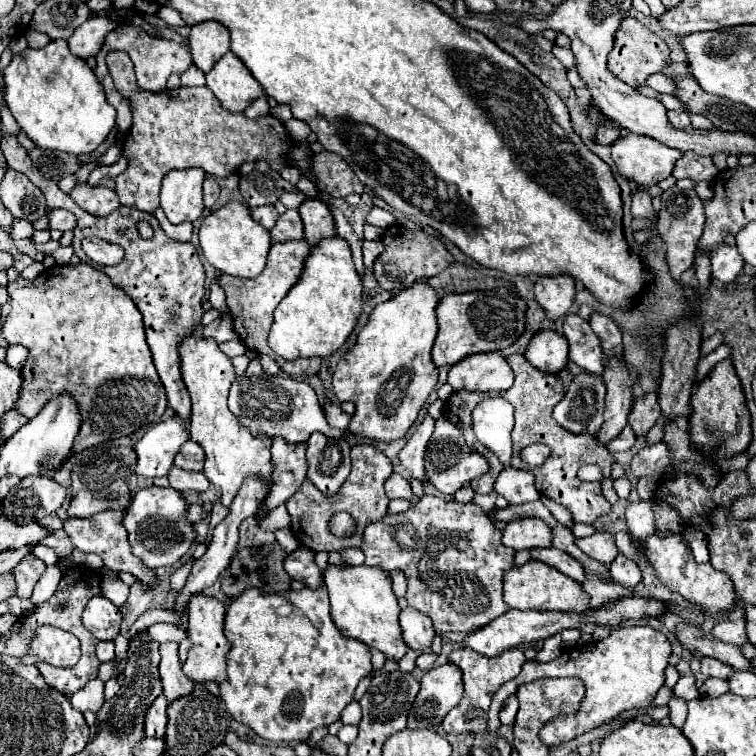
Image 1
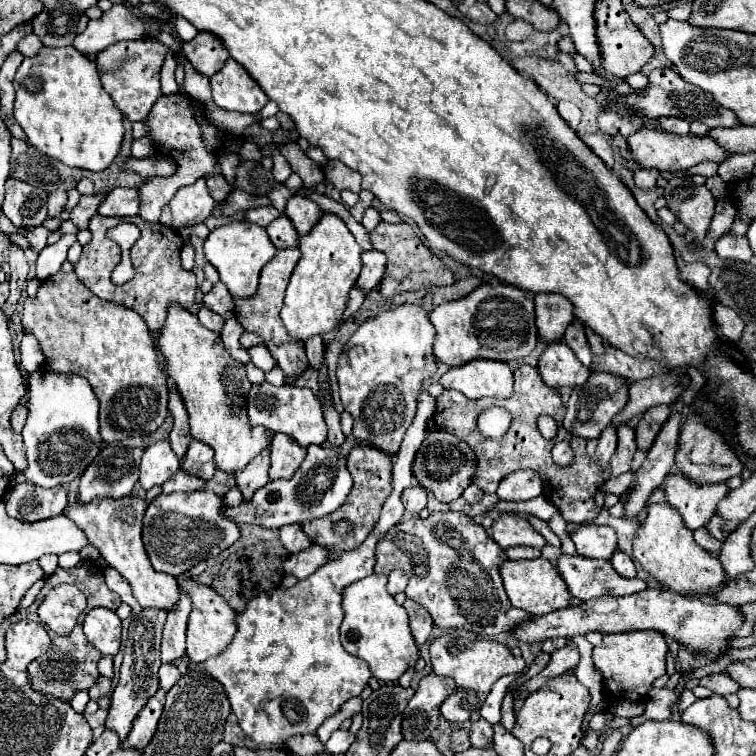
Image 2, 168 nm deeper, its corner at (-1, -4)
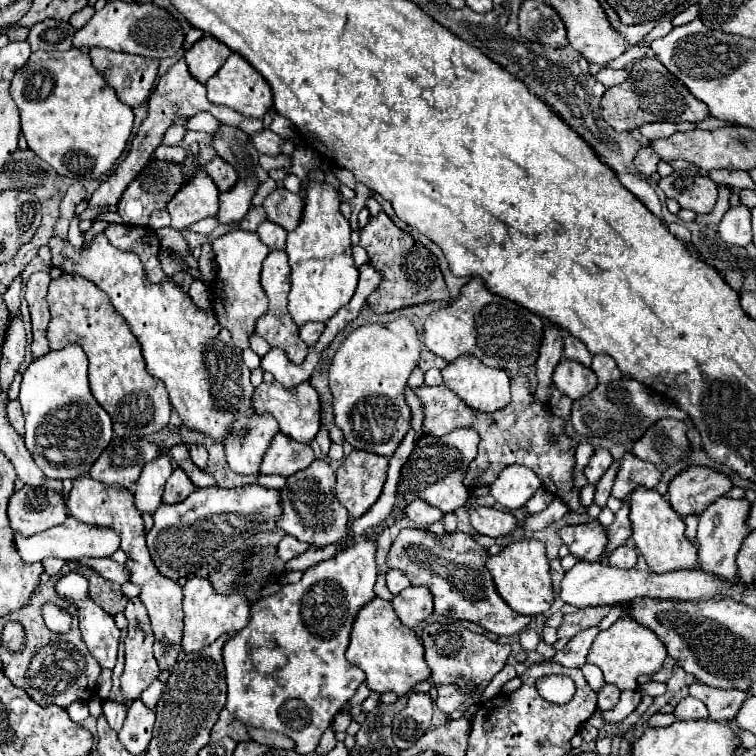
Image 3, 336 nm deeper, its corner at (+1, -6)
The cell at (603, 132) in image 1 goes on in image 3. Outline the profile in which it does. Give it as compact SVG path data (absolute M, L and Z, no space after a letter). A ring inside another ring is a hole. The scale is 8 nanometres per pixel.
M655 57L637 59L631 69L627 81L621 85L609 87L601 97L601 115L615 131L633 131L651 121L703 121L707 117L707 107L697 101L685 85L673 77Z

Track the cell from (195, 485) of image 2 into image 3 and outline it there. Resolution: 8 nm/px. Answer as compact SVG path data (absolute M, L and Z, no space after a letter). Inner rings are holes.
M177 467L171 473L171 477L167 479L167 487L163 491L163 503L169 503L169 505L179 503L179 501L183 501L193 491L195 491L195 485L189 481L189 477L185 475L185 471Z

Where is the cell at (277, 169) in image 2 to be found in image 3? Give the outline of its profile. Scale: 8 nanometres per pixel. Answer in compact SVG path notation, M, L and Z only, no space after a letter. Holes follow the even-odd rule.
M263 129L263 131L255 133L255 135L251 135L251 141L253 141L253 145L257 147L259 153L277 155L279 149L281 149L281 143L283 143L285 139L279 137L279 135L275 135L275 133L269 131L269 129Z

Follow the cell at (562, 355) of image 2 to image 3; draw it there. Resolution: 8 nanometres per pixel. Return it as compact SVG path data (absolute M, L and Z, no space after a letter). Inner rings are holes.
M563 359L557 365L557 371L553 373L553 383L571 401L577 401L583 395L589 395L599 385L593 369L581 363L573 363L569 359Z

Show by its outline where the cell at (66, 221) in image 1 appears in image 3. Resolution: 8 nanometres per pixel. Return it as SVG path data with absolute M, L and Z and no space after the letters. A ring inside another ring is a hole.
M179 59L173 67L169 67L169 71L159 79L157 87L155 87L155 93L151 95L149 99L149 113L145 117L145 121L141 123L135 139L133 139L133 145L131 145L131 151L129 155L123 159L123 163L113 171L113 175L109 175L109 179L105 179L97 191L93 193L93 197L89 199L89 207L107 207L107 205L115 205L119 203L125 187L141 173L141 169L145 167L145 163L151 159L151 155L155 153L155 149L161 145L161 139L165 135L165 131L173 125L175 119L191 119L193 115L201 113L201 111L207 111L211 113L213 117L217 117L219 121L223 123L237 123L237 127L245 127L245 133L247 135L253 135L257 131L263 131L263 121L261 119L247 119L243 115L237 115L233 109L229 107L223 107L223 105L215 105L207 99L207 93L205 93L205 85L199 83L187 69L187 63L185 59Z

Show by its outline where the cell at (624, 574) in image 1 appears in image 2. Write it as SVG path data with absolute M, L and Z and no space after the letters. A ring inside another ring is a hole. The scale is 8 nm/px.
M617 551L613 557L611 557L611 565L615 567L615 571L623 577L635 577L637 571L635 571L635 563L629 555L625 555L623 551Z

